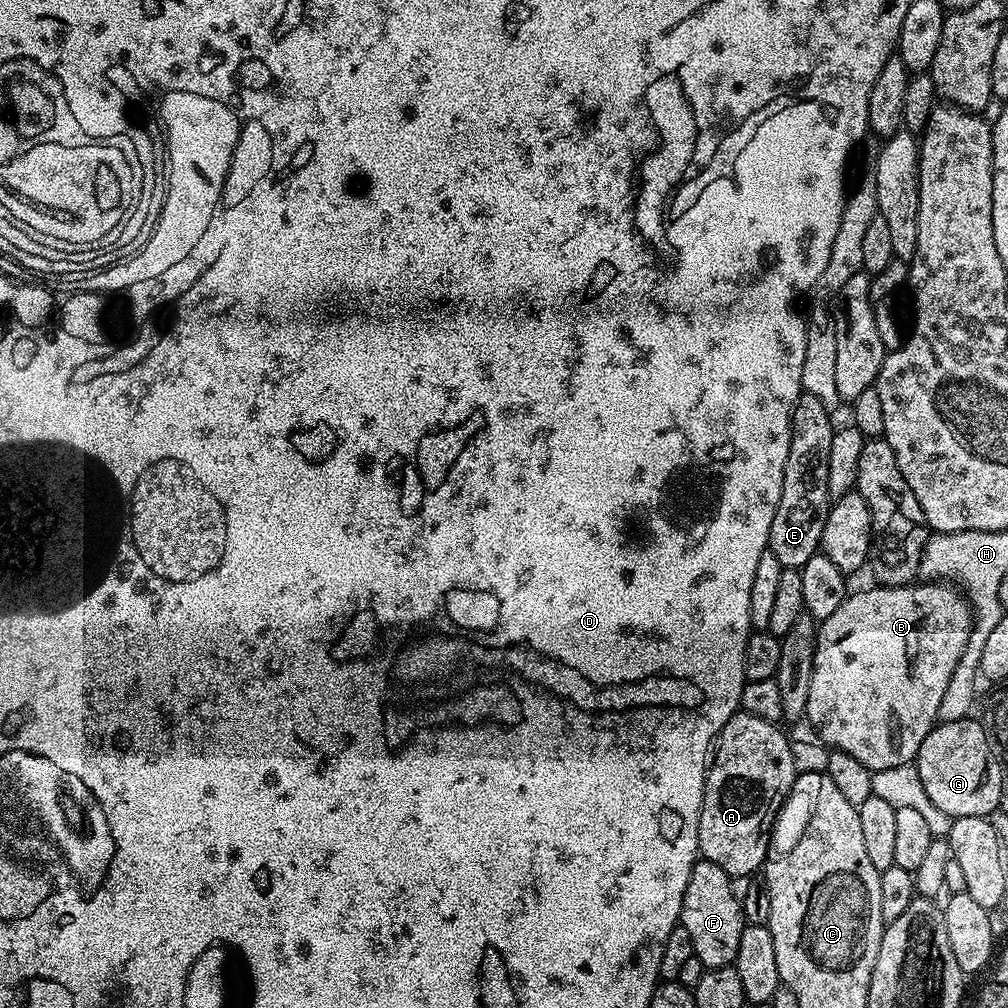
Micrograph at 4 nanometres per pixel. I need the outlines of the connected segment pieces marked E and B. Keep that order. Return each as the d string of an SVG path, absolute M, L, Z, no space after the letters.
M801 391L792 411L792 437L790 438L790 454L786 458L784 477L782 478L782 498L778 502L778 510L774 514L774 522L770 522L770 538L768 551L778 558L782 567L799 570L810 558L820 552L822 530L826 526L826 518L830 501L828 498L828 471L830 470L830 442L834 431L833 417L814 398L814 394Z
M951 583L875 587L865 592L853 591L830 618L819 621L806 713L807 723L816 727L816 736L829 749L853 755L872 773L903 768L915 761L926 734L937 723L938 706L942 706L954 666L958 666L958 658L966 650L973 622L968 597Z

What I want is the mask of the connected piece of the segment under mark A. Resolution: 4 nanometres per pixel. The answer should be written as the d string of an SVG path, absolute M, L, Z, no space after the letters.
M737 710L726 722L726 726L722 726L715 741L708 779L704 781L704 797L698 822L698 846L699 855L714 862L714 866L722 866L727 876L751 877L759 873L769 859L768 835L772 832L772 823L798 779L794 755L791 754L793 741L782 729L780 724L772 724L766 718Z

